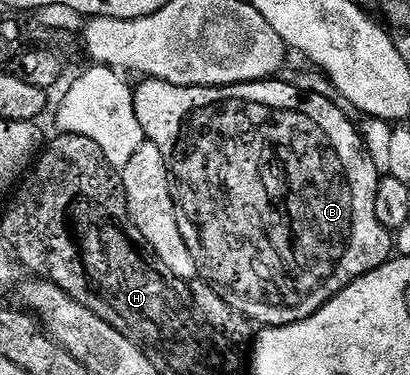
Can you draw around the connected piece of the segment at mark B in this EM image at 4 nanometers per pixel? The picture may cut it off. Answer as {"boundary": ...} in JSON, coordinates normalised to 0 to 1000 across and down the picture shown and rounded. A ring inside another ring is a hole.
{"boundary":[[[376,208],[351,211],[346,221],[341,235],[327,237],[334,325],[344,325],[351,365],[378,384],[402,421],[407,472],[417,488],[417,533],[427,544],[441,635],[451,635],[451,656],[461,656],[461,677],[471,677],[480,699],[493,755],[539,784],[539,795],[549,795],[568,827],[632,869],[683,875],[698,864],[722,864],[783,827],[863,747],[920,720],[956,691],[956,621],[929,603],[929,592],[920,592],[915,531],[929,472],[910,421],[895,408],[868,323],[846,312],[820,269],[763,245],[737,245],[698,211],[690,216],[690,208],[620,213],[615,224],[556,224],[551,235],[488,237],[432,229]]]}

